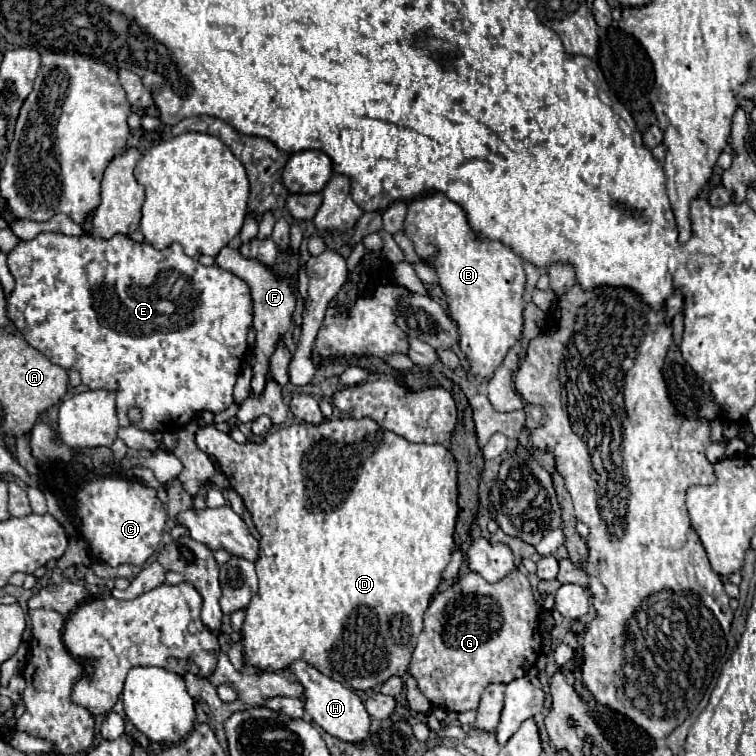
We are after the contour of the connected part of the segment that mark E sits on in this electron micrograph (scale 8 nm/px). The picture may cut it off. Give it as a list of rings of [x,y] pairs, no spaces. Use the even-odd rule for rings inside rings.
[[[42,232],[32,240],[20,240],[10,252],[8,252],[8,268],[14,276],[14,290],[8,296],[8,318],[16,324],[16,328],[24,334],[28,344],[36,350],[40,350],[50,362],[60,364],[66,370],[76,370],[82,376],[82,382],[90,390],[108,388],[116,392],[116,408],[118,408],[118,420],[120,426],[136,426],[140,430],[148,432],[178,432],[182,426],[186,426],[190,420],[196,418],[196,414],[210,410],[210,412],[222,412],[232,404],[232,388],[236,384],[240,364],[244,358],[244,350],[248,348],[246,336],[252,328],[252,298],[250,298],[250,286],[242,282],[238,276],[234,276],[228,270],[222,270],[218,266],[202,266],[198,260],[186,256],[182,252],[180,244],[170,244],[164,250],[154,248],[148,242],[134,242],[124,234],[116,234],[112,238],[100,238],[100,236],[66,236],[60,232]],[[138,408],[142,418],[138,422],[128,420],[128,410]]]

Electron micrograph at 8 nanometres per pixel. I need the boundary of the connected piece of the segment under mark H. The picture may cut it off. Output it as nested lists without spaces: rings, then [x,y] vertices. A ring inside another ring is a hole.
[[[292,662],[284,672],[292,674],[304,688],[302,696],[304,696],[304,710],[310,716],[312,722],[316,722],[318,726],[322,726],[328,734],[346,740],[346,742],[362,742],[368,738],[368,730],[370,730],[370,714],[366,712],[362,700],[346,686],[342,686],[340,682],[332,680],[330,676],[322,674],[318,668],[310,666],[308,662]]]

